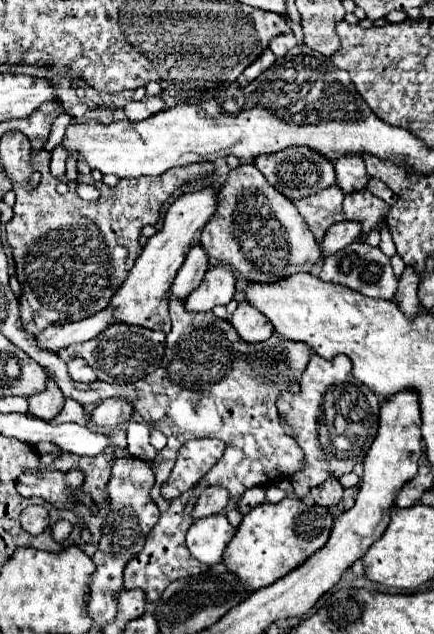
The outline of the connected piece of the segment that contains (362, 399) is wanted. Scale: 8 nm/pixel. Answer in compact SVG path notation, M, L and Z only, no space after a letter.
M318 355L310 357L300 381L300 395L282 393L278 397L278 411L296 433L296 441L304 451L306 467L290 477L296 497L304 499L310 487L324 481L324 473L336 479L350 473L356 463L362 463L370 443L378 431L380 399L352 375L352 363L346 355L336 355L326 361Z

